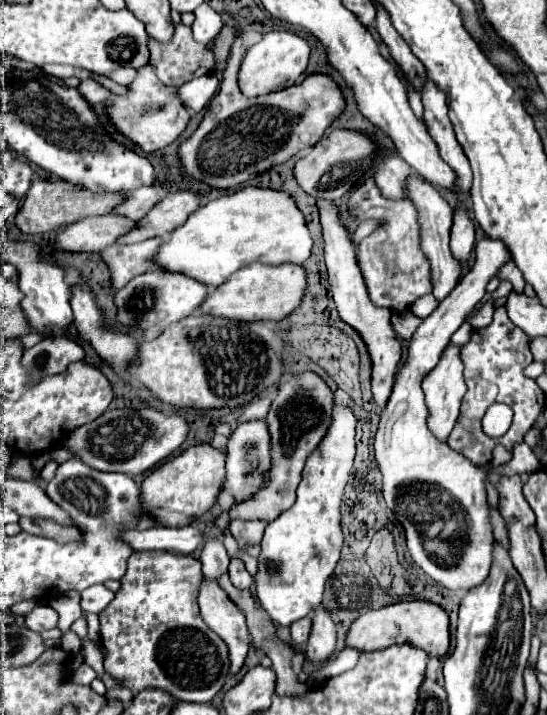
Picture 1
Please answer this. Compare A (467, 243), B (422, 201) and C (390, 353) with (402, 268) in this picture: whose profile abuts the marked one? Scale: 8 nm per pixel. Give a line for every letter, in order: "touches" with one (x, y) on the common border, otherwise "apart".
A: apart
B: touches (420, 242)
C: touches (367, 285)

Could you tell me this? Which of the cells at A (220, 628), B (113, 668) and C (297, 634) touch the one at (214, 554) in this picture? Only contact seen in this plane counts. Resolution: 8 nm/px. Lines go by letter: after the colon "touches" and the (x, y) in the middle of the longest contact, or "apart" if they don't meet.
A: touches (210, 580)
B: touches (200, 566)
C: apart

